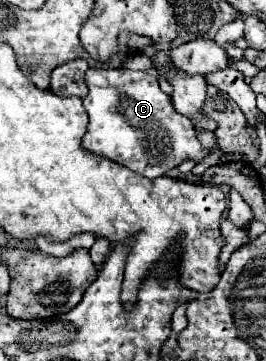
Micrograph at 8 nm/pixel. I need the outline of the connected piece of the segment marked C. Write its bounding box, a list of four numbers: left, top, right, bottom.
[83,68,215,178]

